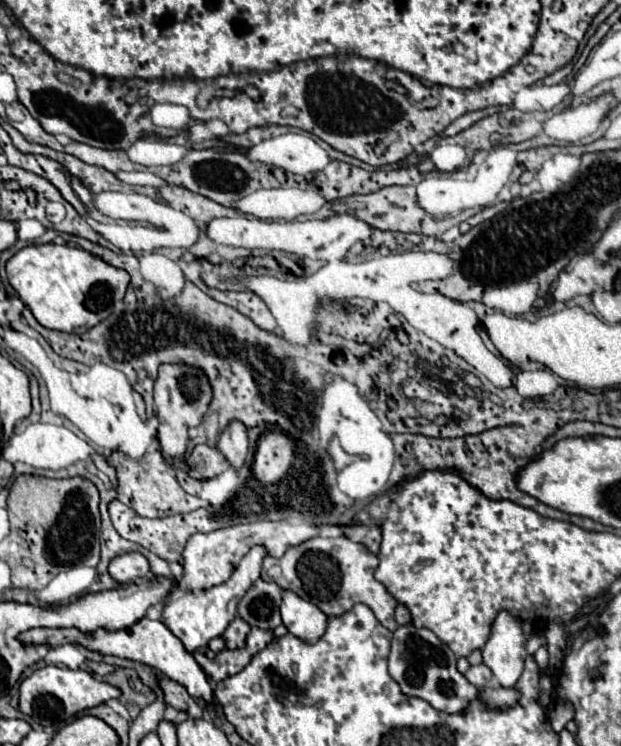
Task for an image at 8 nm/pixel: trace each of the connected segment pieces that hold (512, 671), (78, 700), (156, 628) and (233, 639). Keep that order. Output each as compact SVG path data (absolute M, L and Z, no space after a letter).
M499 612L491 628L491 638L483 646L483 664L503 688L513 688L523 672L525 658L525 636L519 620L511 618L509 612Z
M45 666L41 670L35 670L27 680L23 680L19 688L19 710L33 718L37 724L51 728L53 722L71 722L71 718L83 710L95 708L99 704L105 704L113 698L119 698L121 690L95 680L85 670L69 670L69 668L57 668L57 666Z
M143 618L135 626L131 626L127 630L117 630L117 632L97 630L93 636L79 634L79 630L35 628L35 630L23 632L19 636L19 640L27 642L27 644L49 644L49 646L59 646L63 642L77 642L77 644L81 644L81 646L85 646L89 650L101 652L101 654L111 654L111 656L119 656L119 658L137 660L137 662L143 662L143 664L155 668L157 672L165 674L167 678L183 684L193 698L203 698L207 702L213 700L213 686L211 686L209 678L205 676L205 672L201 670L201 666L195 662L193 654L187 654L187 650L183 650L183 644L179 642L179 638L175 638L171 634L171 630L167 630L167 626L163 626L163 622L157 622L157 620Z
M235 618L235 622L231 622L231 626L223 634L225 648L229 648L229 650L245 648L245 640L247 640L249 632L251 632L251 626L247 626L247 622L243 622L241 618Z

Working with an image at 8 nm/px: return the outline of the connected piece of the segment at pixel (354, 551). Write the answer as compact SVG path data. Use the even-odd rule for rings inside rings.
M315 536L299 546L293 546L283 554L283 558L263 558L261 578L265 582L275 582L281 590L291 590L303 600L315 604L327 616L343 616L355 604L367 604L377 620L391 632L399 628L393 618L397 600L387 592L387 588L375 580L375 570L379 566L377 556L365 550L363 544L355 544L345 536L323 538Z

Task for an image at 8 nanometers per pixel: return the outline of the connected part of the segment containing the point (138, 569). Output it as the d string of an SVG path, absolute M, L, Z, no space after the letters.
M131 552L131 554L123 554L111 560L109 574L119 584L129 584L135 578L149 578L151 570L145 556L141 556L139 552Z

